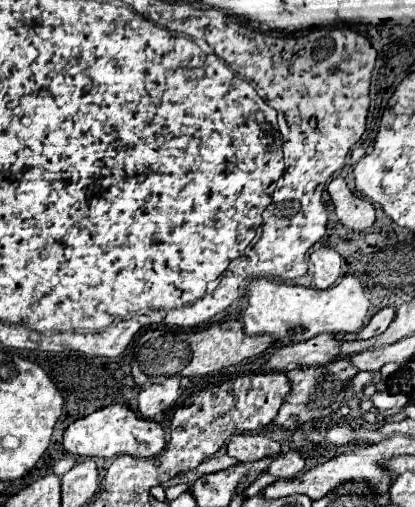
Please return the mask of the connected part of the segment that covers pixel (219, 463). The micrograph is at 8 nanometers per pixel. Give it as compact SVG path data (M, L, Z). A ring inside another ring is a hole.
M221 456L221 458L211 458L211 460L207 460L207 462L203 462L203 474L211 474L211 472L219 472L219 470L225 470L227 468L227 464L229 466L233 466L233 464L237 464L237 460L233 460L231 456Z

